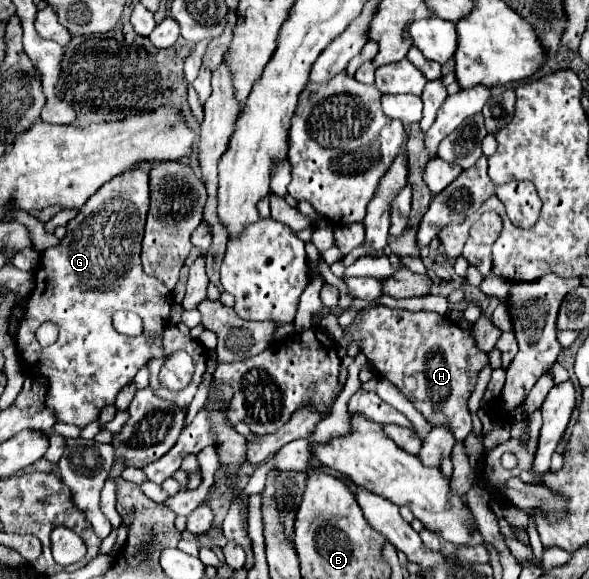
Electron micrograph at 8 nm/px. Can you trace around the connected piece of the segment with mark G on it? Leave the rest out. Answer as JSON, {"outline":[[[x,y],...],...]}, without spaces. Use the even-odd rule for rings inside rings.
{"outline":[[[132,170],[132,172],[126,172],[126,174],[120,174],[120,176],[114,176],[112,180],[108,180],[94,196],[88,198],[88,202],[80,208],[80,212],[76,214],[76,218],[72,218],[68,224],[66,224],[66,236],[60,240],[58,246],[52,246],[48,250],[42,252],[42,258],[40,258],[40,264],[38,268],[34,270],[34,290],[30,292],[30,296],[26,298],[24,302],[24,312],[22,312],[22,318],[16,326],[16,348],[18,352],[22,354],[24,358],[24,366],[26,366],[26,374],[28,376],[42,376],[48,384],[48,394],[46,394],[46,406],[50,408],[50,412],[54,414],[56,422],[64,422],[64,424],[76,424],[80,428],[88,426],[90,422],[96,422],[98,420],[98,414],[104,406],[108,404],[114,404],[116,400],[116,394],[134,380],[136,372],[150,360],[150,358],[164,358],[164,348],[162,348],[162,332],[166,330],[168,322],[170,322],[170,310],[172,310],[172,292],[154,276],[148,276],[144,270],[142,270],[142,262],[140,262],[140,250],[142,250],[142,236],[144,236],[144,222],[146,222],[146,212],[148,212],[148,202],[150,202],[150,194],[148,194],[148,172],[146,170]],[[116,310],[132,310],[136,312],[142,322],[144,322],[144,332],[140,336],[124,336],[124,334],[118,334],[112,326],[112,314]],[[44,322],[52,322],[58,326],[58,340],[52,344],[52,346],[42,346],[38,340],[36,340],[36,330],[44,324]]]}

